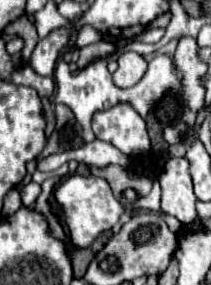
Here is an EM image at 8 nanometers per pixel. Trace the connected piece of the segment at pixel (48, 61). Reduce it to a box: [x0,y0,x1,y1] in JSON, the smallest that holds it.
[31,26,71,76]

